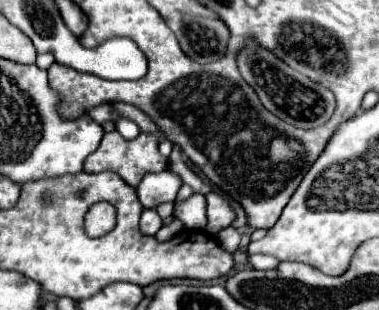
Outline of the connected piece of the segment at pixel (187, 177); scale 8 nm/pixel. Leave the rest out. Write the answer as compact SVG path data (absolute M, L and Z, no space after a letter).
M174 145L174 149L172 149L172 165L168 167L172 173L176 173L186 185L190 185L194 191L198 191L198 193L202 193L202 195L206 195L206 193L210 193L212 191L212 187L208 185L208 183L204 183L184 161L182 161L182 157L180 157L180 147L178 145Z

